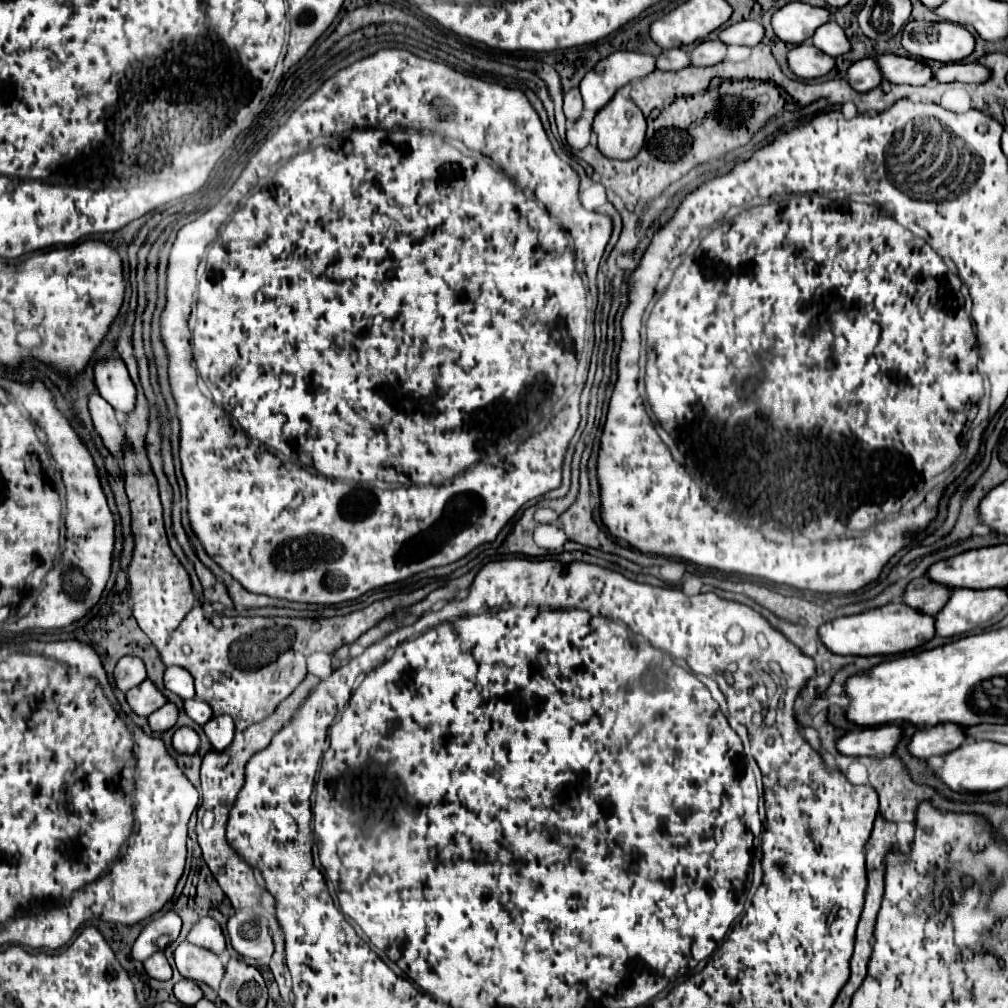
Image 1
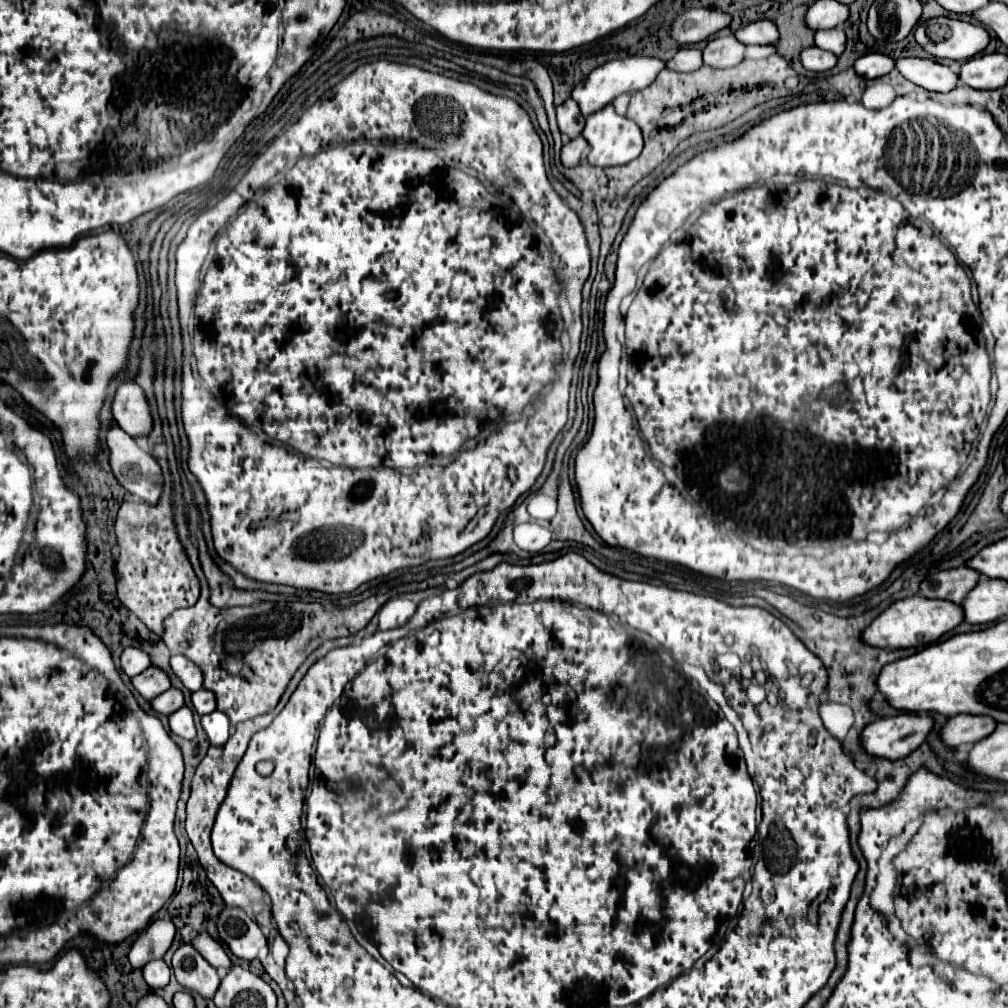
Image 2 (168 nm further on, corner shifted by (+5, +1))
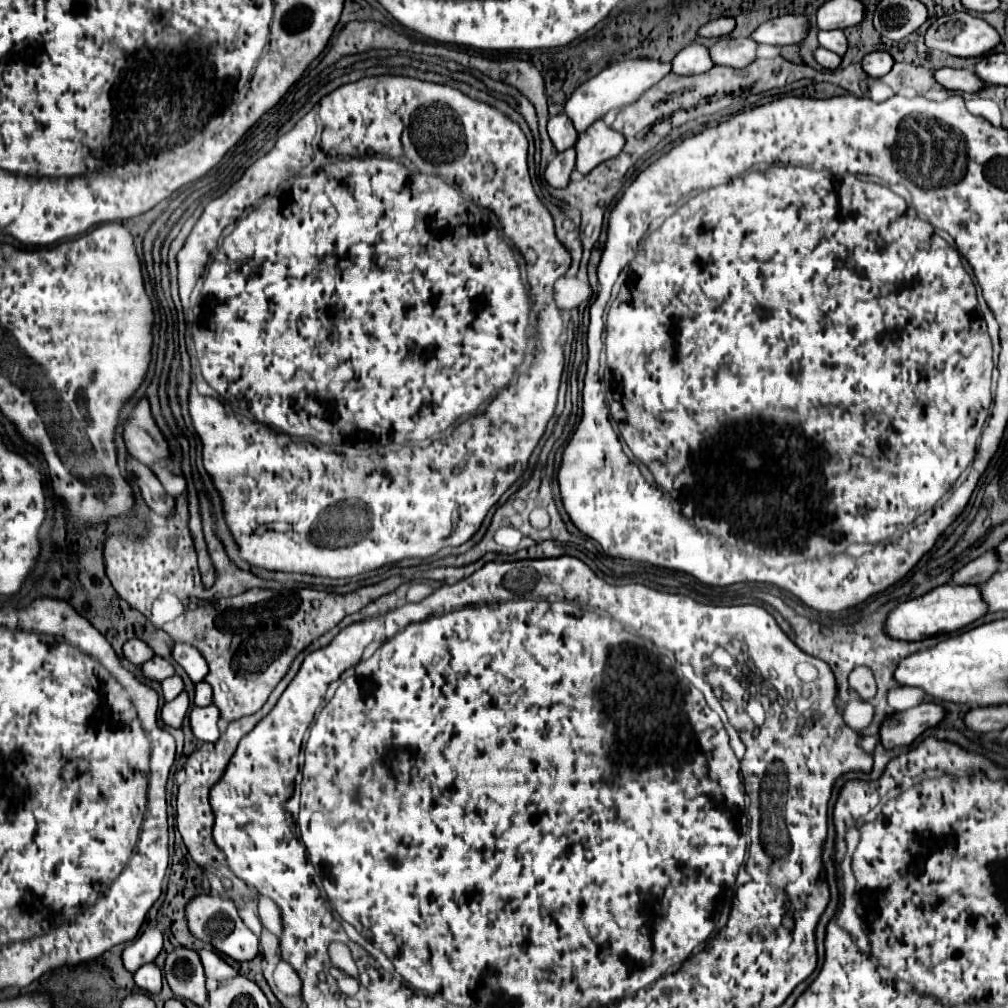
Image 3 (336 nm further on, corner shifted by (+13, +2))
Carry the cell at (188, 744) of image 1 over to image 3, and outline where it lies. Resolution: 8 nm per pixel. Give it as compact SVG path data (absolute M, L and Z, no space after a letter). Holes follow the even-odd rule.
M183 690L175 700L171 702L165 702L165 706L161 708L161 718L167 726L173 726L173 728L179 728L185 714L187 714L187 708L189 708L189 696L187 692Z

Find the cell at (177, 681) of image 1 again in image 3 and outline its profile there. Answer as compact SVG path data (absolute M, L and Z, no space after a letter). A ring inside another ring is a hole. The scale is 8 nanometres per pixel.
M175 644L173 658L185 668L185 672L189 674L189 678L193 682L201 682L207 676L209 666L197 648L193 648L189 644Z

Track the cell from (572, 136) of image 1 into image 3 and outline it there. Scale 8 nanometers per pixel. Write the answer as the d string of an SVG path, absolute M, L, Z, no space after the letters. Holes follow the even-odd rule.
M569 148L559 152L553 162L549 162L545 170L545 180L551 188L565 188L569 184L569 176L575 170L575 150Z

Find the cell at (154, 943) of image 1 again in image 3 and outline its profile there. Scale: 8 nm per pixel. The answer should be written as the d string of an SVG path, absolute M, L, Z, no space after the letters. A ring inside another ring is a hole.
M147 928L123 950L123 964L129 972L139 970L143 964L149 964L157 958L163 948L163 934L157 928Z

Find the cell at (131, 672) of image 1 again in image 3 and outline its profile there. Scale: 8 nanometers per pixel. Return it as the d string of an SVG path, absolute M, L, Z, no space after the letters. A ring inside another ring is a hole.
M131 638L123 646L123 654L131 664L145 664L149 658L153 658L153 650L139 638Z

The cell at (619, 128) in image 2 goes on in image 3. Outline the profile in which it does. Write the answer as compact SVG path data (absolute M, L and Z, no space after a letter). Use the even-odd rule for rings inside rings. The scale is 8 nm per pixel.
M597 120L585 134L579 134L577 140L577 170L589 174L601 162L617 156L623 148L623 136L609 128L603 120Z

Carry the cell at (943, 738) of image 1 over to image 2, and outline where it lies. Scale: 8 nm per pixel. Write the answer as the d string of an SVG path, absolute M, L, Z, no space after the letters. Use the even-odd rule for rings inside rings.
M955 715L941 727L939 737L947 747L955 749L963 743L977 743L981 737L987 737L993 731L993 719L985 719L981 715Z

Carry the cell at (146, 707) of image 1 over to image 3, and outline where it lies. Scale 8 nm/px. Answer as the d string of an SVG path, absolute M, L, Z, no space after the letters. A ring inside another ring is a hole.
M153 656L149 662L145 662L145 664L143 664L143 672L145 672L147 678L159 680L159 682L175 674L171 662L167 662L167 660L161 658L161 656Z

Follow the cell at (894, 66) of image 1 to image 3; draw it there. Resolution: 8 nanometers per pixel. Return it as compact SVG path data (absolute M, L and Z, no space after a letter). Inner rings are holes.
M941 68L935 72L935 78L941 86L955 90L955 92L979 92L987 84L973 72L973 70L955 70L955 68Z

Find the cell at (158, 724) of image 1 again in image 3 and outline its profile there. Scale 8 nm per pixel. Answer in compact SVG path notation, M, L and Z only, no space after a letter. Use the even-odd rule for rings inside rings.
M175 674L175 676L169 676L167 680L163 680L161 686L163 686L163 696L169 702L169 700L173 700L183 690L183 680L181 680L181 676Z

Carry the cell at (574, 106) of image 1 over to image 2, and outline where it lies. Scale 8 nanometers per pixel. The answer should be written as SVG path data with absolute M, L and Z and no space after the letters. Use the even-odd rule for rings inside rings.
M567 99L565 103L561 103L557 107L557 123L559 123L561 133L565 133L567 137L577 137L583 131L585 117L583 117L577 101Z

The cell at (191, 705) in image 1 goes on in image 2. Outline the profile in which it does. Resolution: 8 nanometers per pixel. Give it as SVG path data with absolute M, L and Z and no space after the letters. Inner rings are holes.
M199 689L191 695L191 703L193 703L193 709L199 713L199 715L207 715L211 711L215 711L215 695L211 691L205 691L205 689Z

